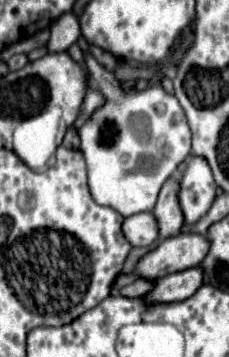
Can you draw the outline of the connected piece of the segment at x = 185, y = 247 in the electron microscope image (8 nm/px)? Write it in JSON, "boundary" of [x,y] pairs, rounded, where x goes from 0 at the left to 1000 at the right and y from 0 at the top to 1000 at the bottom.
{"boundary":[[[777,655],[707,672],[672,700],[629,711],[594,739],[594,773],[629,784],[690,784],[751,762],[856,751],[908,711],[908,672],[873,655]]]}

